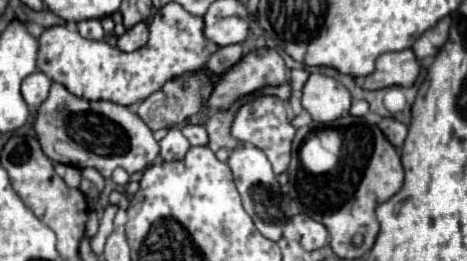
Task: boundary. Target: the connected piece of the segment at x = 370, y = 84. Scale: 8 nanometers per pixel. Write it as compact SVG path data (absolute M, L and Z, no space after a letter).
M403 49L395 53L383 53L377 59L375 71L365 77L363 89L383 89L383 87L411 87L421 73L421 63L413 49Z

